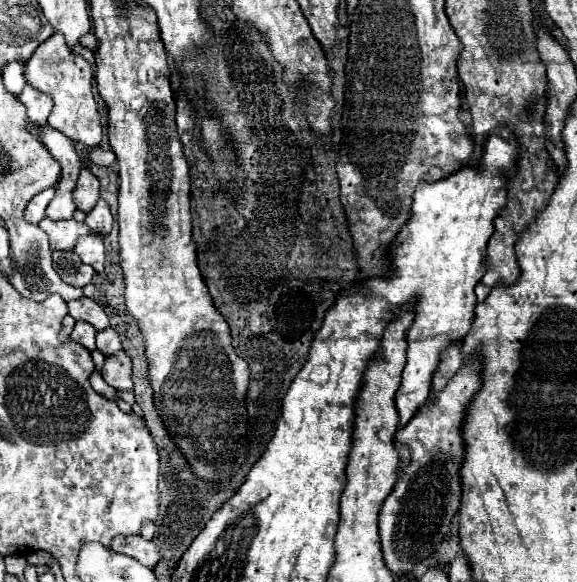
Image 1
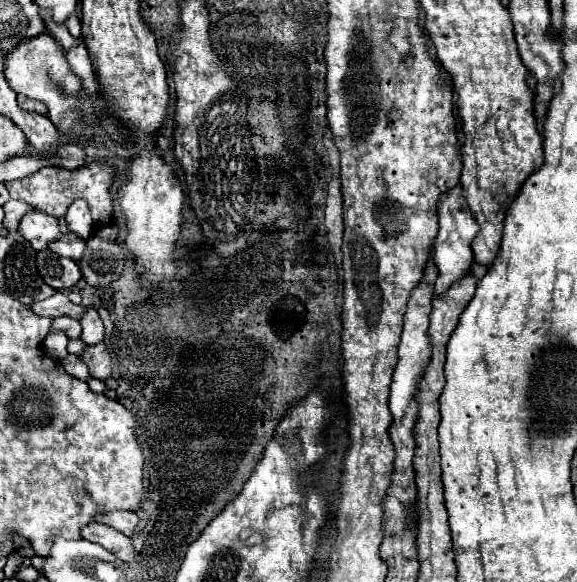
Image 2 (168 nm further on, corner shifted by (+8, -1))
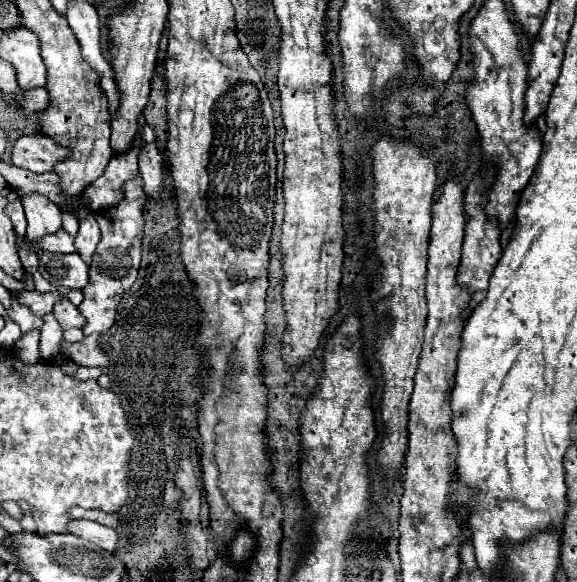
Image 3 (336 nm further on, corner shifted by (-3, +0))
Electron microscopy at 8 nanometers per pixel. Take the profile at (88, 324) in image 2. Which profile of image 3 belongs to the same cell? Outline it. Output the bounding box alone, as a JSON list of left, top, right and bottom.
[79,176,145,336]

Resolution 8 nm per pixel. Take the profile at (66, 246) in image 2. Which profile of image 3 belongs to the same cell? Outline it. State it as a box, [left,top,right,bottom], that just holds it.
[33,228,75,254]

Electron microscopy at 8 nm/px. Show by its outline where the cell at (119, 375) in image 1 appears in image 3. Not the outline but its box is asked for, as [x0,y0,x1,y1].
[59,334,107,368]

